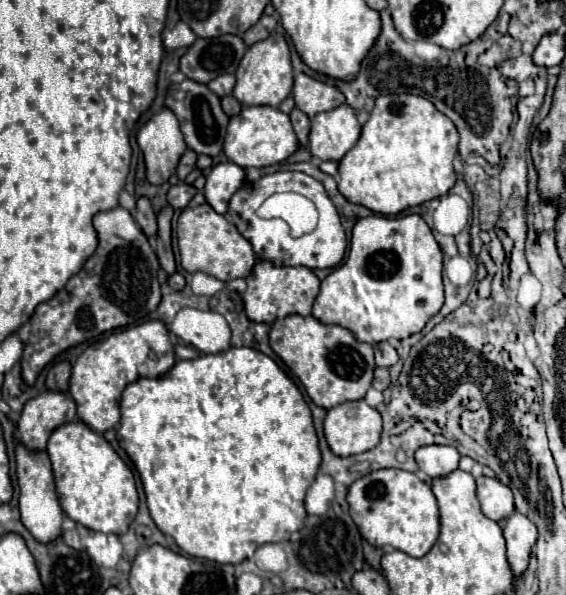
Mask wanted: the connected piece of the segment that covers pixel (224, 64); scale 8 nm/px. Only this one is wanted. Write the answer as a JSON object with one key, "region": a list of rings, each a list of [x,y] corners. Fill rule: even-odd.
{"region":[[[236,35],[196,39],[194,45],[182,55],[180,71],[196,83],[210,83],[218,75],[236,73],[236,65],[244,53],[246,45]]]}

